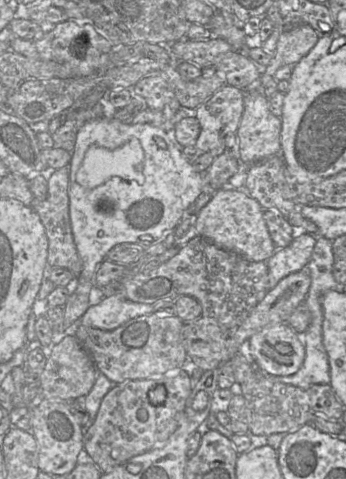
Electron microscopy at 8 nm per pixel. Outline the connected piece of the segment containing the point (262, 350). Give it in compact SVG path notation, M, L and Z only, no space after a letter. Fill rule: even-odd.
M288 323L264 327L248 339L239 353L250 358L258 369L273 376L295 374L306 354L302 336Z

